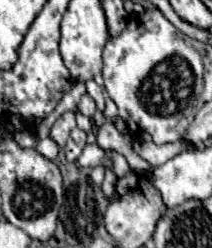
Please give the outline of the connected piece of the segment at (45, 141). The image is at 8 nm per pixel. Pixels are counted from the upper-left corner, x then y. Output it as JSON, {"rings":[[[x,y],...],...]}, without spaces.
{"rings":[[[46,136],[46,138],[40,138],[38,140],[38,144],[36,144],[36,150],[44,156],[44,158],[48,158],[48,160],[54,160],[56,156],[58,156],[58,152],[60,152],[60,146],[50,138],[50,136]]]}

